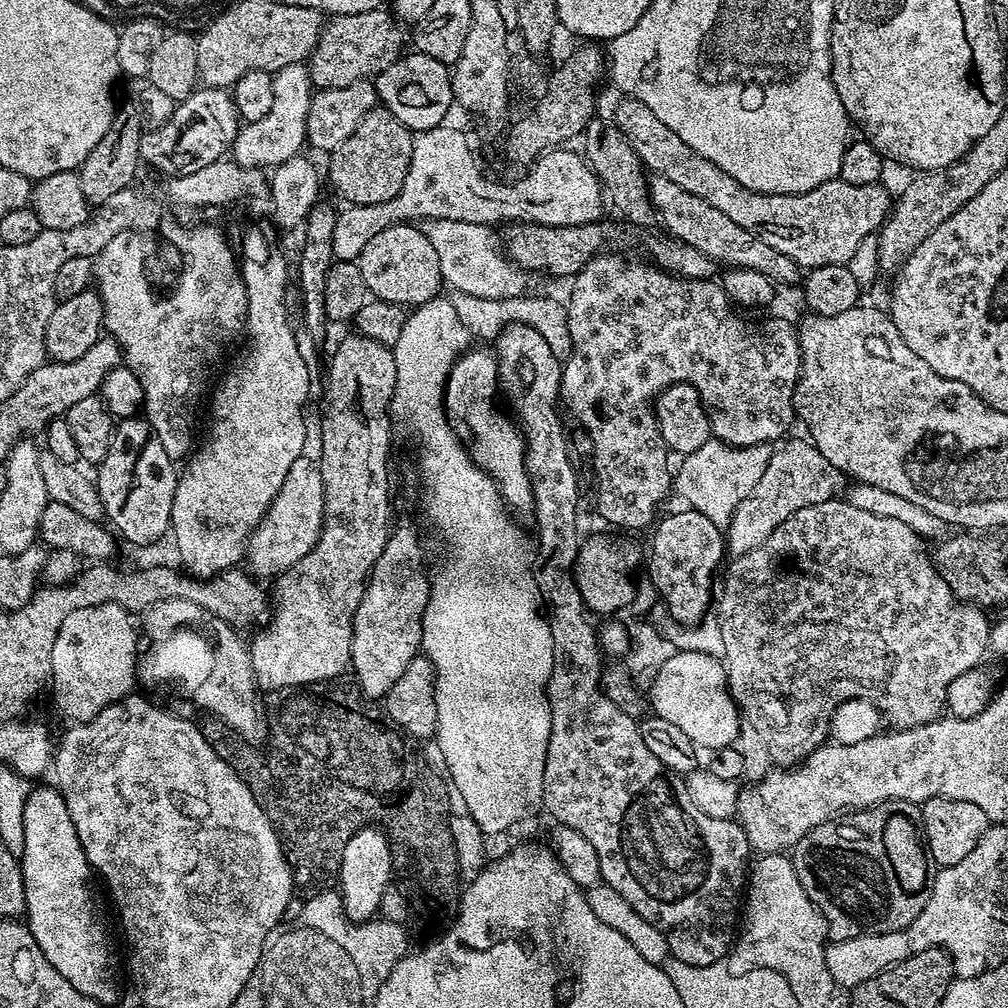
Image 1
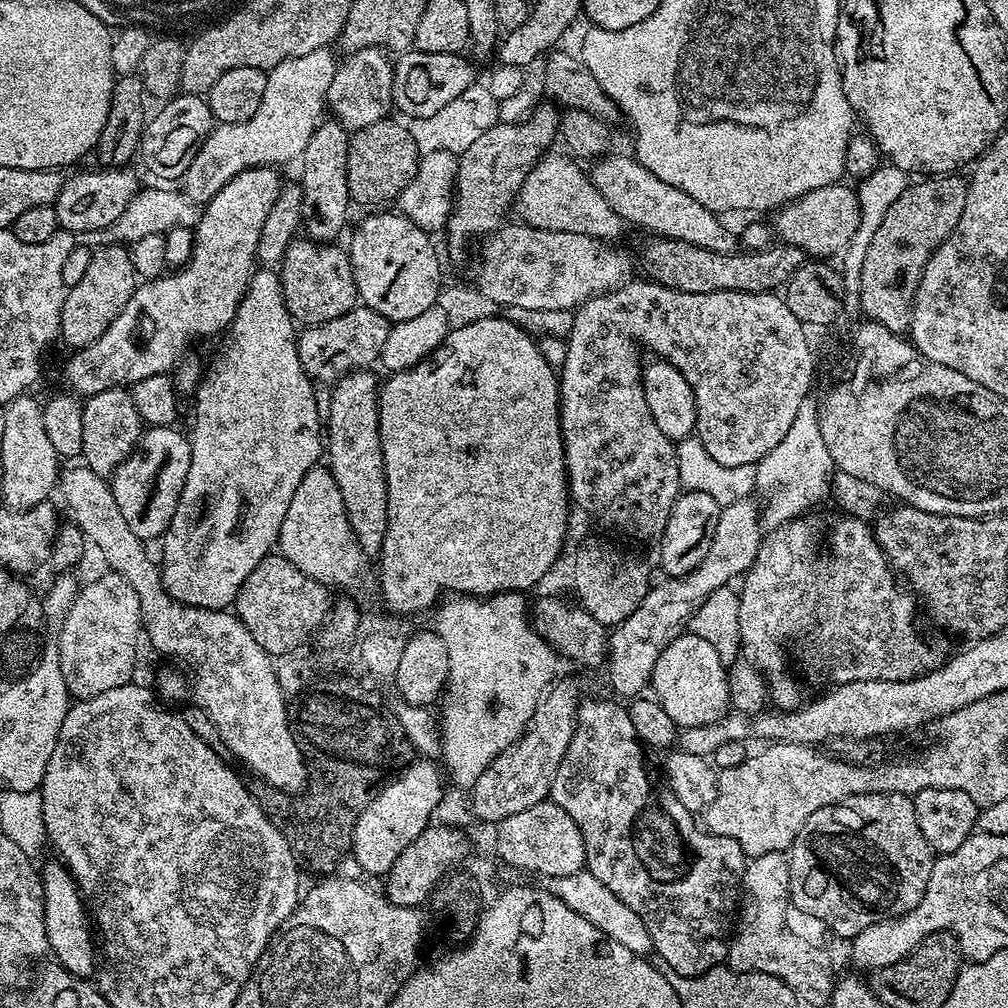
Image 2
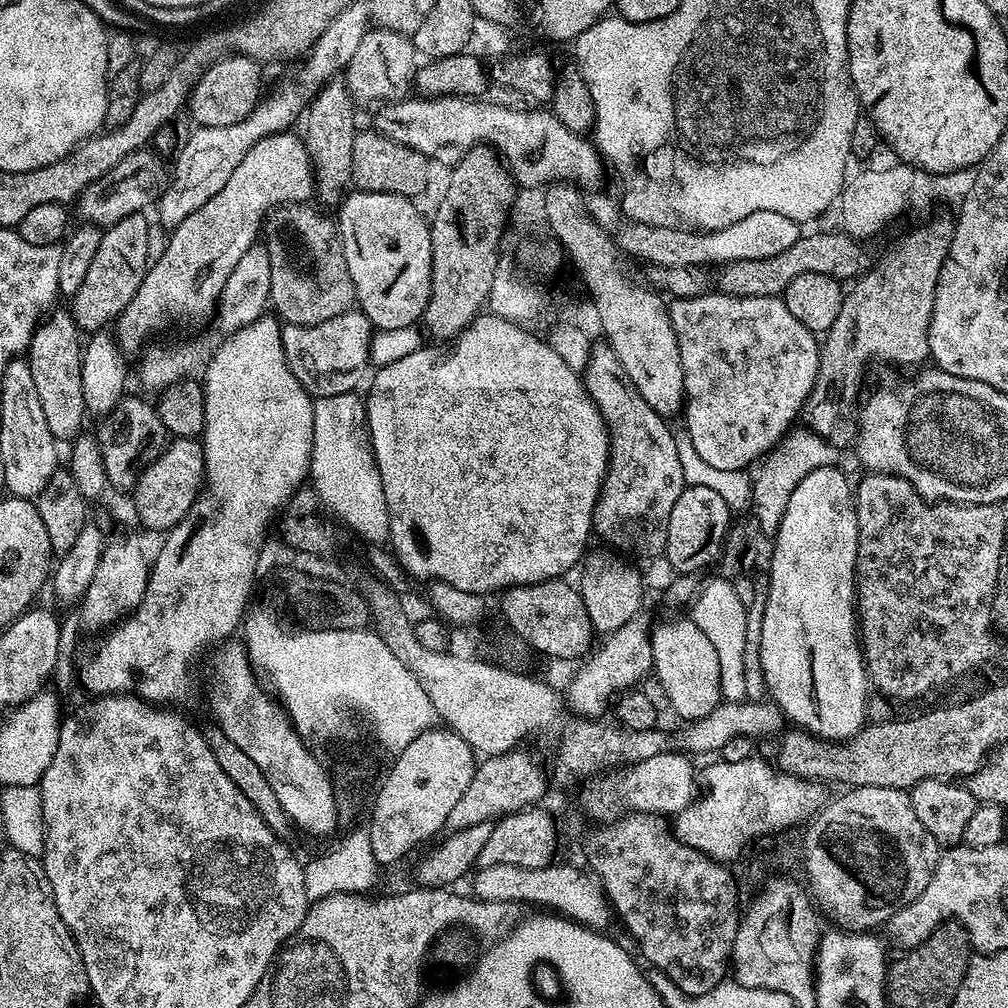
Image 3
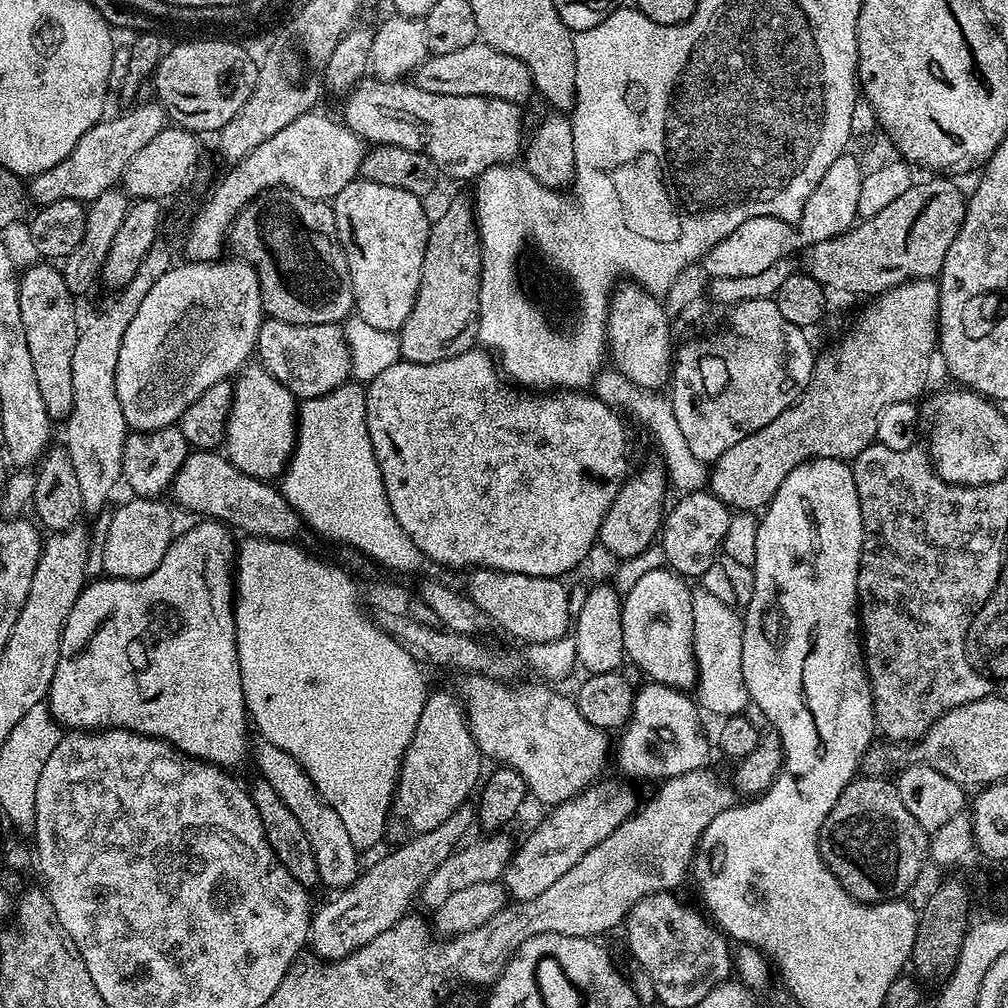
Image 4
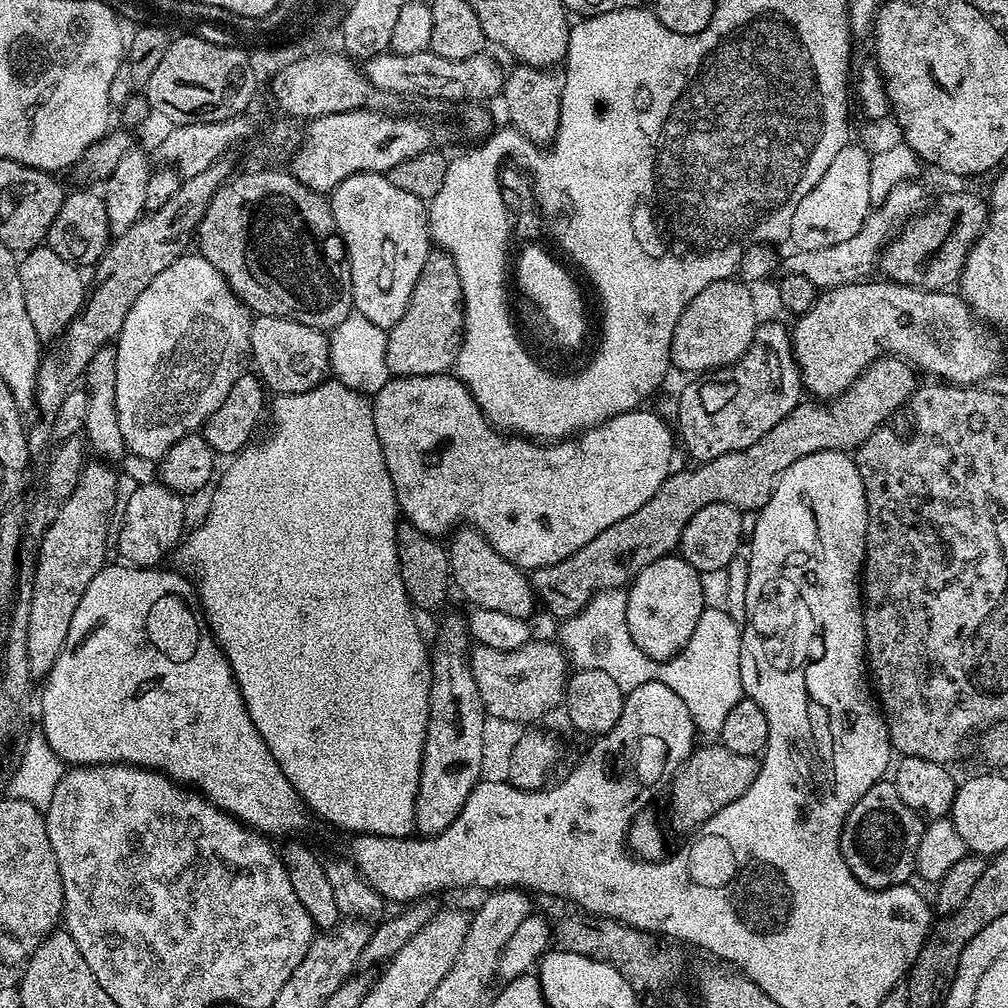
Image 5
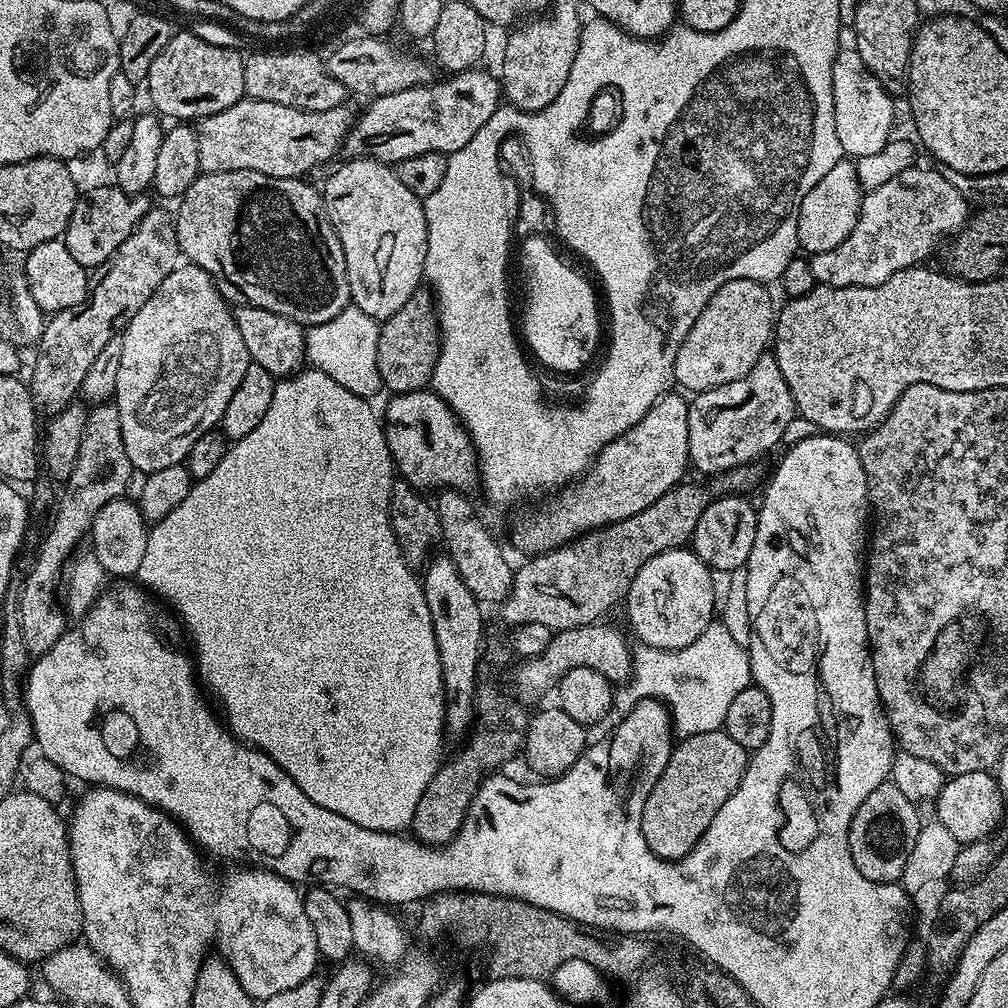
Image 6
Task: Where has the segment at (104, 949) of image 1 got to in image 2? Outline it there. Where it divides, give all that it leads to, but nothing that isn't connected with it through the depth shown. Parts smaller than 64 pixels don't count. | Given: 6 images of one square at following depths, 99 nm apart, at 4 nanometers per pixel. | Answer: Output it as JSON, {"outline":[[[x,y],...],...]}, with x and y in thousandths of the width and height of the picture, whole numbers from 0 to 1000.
{"outline":[[[55,856],[42,861],[40,870],[44,884],[44,914],[46,915],[48,939],[51,947],[53,949],[56,947],[55,955],[59,959],[64,960],[70,968],[87,970],[97,960],[97,937],[93,932],[89,906],[70,865],[63,860],[63,856]]]}

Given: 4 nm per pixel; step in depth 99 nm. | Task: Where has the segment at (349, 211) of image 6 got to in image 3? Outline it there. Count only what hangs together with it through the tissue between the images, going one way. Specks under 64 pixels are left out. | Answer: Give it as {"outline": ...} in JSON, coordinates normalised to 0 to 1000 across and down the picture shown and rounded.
{"outline":[[[349,188],[336,199],[337,218],[335,229],[337,243],[343,252],[343,268],[351,280],[353,302],[363,312],[370,326],[382,329],[396,325],[408,325],[420,314],[423,300],[427,296],[427,272],[429,271],[429,245],[427,222],[410,199],[395,192],[375,192]]]}

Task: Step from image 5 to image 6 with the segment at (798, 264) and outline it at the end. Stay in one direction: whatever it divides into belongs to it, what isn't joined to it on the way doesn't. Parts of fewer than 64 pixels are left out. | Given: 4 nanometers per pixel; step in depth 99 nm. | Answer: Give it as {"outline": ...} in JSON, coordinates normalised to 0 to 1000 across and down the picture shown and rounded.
{"outline":[[[900,167],[895,173],[887,173],[883,181],[856,191],[850,222],[842,234],[825,248],[802,258],[811,283],[871,284],[891,268],[916,263],[933,241],[936,243],[955,226],[962,213],[961,199],[925,167]]]}

